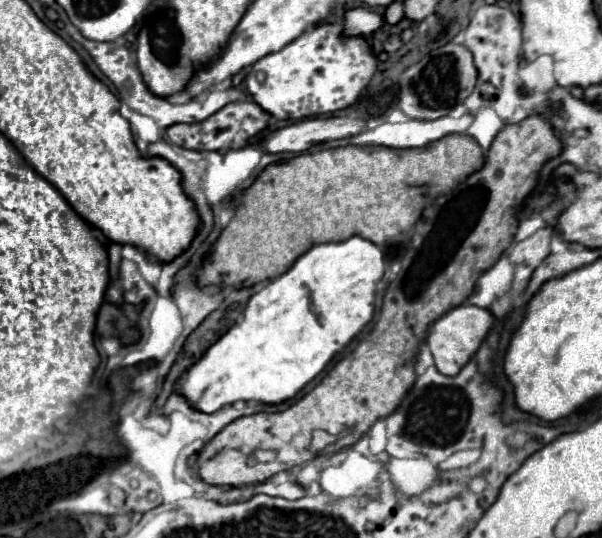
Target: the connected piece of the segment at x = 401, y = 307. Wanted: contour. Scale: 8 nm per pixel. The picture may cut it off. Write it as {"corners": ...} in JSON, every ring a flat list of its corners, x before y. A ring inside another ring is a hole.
{"corners":[[530,115,520,123,506,125,492,141,484,167,476,171,474,175,470,175,464,183,460,183,452,193,436,197,432,205,424,209,424,215,414,227,412,243,406,255,402,257,402,271,398,273,396,283,392,283,384,295,384,305,378,319,378,347,376,347,376,337,368,335,364,341,358,343,352,355,338,361,338,365,318,383,318,387,314,387,300,401,290,405,284,413,282,411,254,413,226,425,198,453,198,461,196,461,198,477,208,485,224,485,224,487,244,487,244,485,262,483,270,479,272,475,276,475,278,471,290,471,314,459,314,453,310,451,312,429,324,429,328,433,338,433,338,435,348,429,348,435,340,437,338,443,334,443,332,447,326,447,324,451,324,453,334,453,334,451,340,451,342,447,354,445,362,435,368,433,374,421,394,413,400,407,400,401,408,395,408,389,412,389,412,381,416,381,414,361,418,355,418,347,428,335,430,325,436,319,440,319,444,313,448,313,450,309,462,305,472,295,478,277,484,271,488,271,500,259,500,255,510,247,518,229,518,219,516,219,518,209,522,207,524,199,534,191,542,165,548,159,558,157,560,151,562,151,562,143,554,135,552,123,546,115],[406,315,408,315,408,359,406,359],[258,449,276,451,276,459,264,465,248,465,248,459]]}

